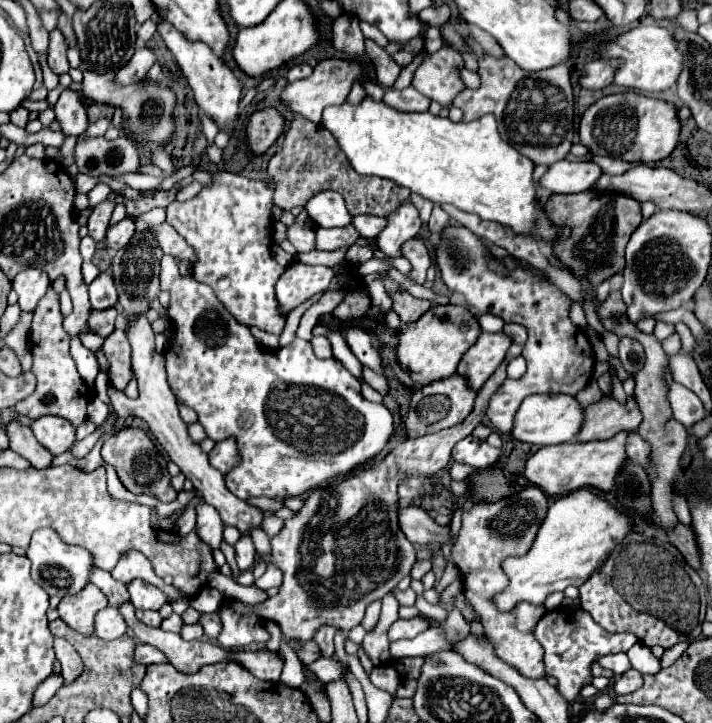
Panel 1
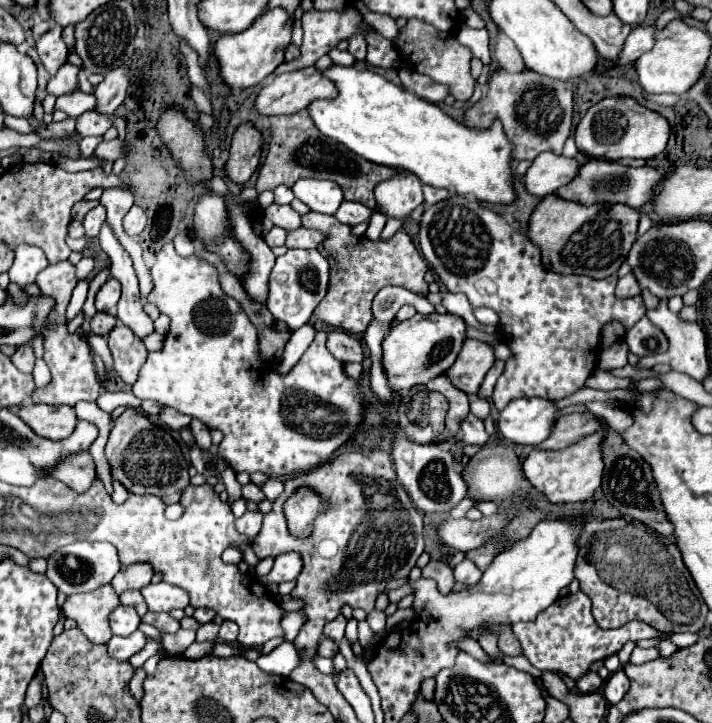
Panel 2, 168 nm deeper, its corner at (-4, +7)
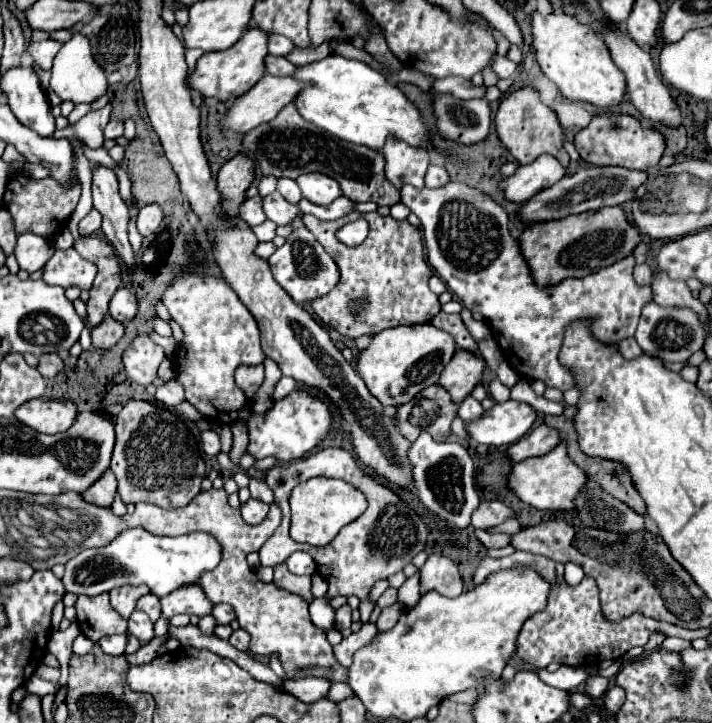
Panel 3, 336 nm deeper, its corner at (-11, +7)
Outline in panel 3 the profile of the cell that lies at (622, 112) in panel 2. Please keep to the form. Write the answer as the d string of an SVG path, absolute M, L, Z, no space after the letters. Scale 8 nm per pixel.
M597 113L593 115L591 123L575 135L575 147L581 159L591 165L619 165L625 169L647 171L659 163L665 151L665 137L653 127L643 127L641 121L633 115Z

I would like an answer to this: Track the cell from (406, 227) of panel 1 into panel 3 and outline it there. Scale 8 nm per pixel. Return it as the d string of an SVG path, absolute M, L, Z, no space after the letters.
M387 139L381 151L387 159L385 175L395 189L401 191L403 185L413 185L421 189L425 185L423 175L429 165L429 153L425 149L415 149L403 141Z

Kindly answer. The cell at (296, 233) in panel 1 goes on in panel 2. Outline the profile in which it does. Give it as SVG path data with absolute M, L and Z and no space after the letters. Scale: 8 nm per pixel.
M268 205L264 209L264 215L276 225L276 227L282 227L286 231L292 231L292 229L298 229L300 227L300 215L290 205Z

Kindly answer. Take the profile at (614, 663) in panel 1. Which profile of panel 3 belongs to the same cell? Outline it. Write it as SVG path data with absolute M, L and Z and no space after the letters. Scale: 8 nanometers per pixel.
M667 637L667 639L663 641L663 645L661 645L663 651L683 651L683 649L687 649L687 647L691 647L689 641L675 639L675 637Z

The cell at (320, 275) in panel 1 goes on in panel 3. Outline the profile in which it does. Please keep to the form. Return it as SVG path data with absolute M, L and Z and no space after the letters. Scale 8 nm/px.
M301 217L293 221L295 233L287 237L285 245L279 247L271 257L269 257L269 267L273 273L273 279L291 295L291 299L299 305L307 305L323 295L327 295L339 281L339 269L335 261L325 253L325 249L317 243L317 239L305 229Z

